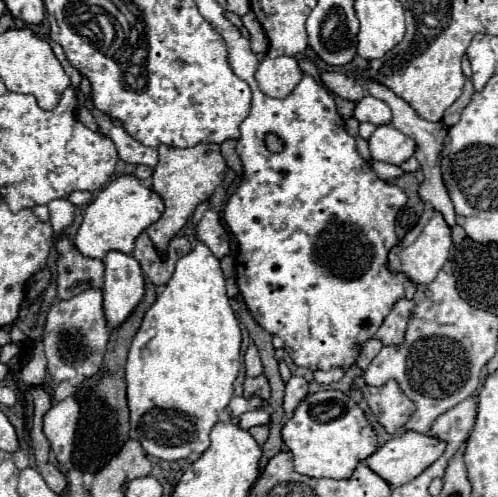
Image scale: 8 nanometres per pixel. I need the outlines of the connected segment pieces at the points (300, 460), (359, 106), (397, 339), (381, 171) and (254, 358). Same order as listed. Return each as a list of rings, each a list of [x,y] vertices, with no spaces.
[[[326,390],[306,396],[294,416],[282,428],[282,440],[294,456],[294,470],[310,478],[348,478],[358,462],[366,460],[376,448],[376,432],[358,404],[338,392]]]
[[[364,96],[360,102],[356,102],[354,118],[358,122],[372,122],[374,126],[384,126],[384,124],[392,122],[392,112],[382,100]]]
[[[400,298],[390,314],[386,316],[386,320],[382,322],[382,326],[378,328],[378,332],[374,334],[376,340],[380,340],[384,346],[396,346],[396,344],[402,344],[404,342],[404,332],[408,328],[408,320],[414,312],[416,304],[414,300],[408,300],[408,298]]]
[[[370,162],[372,170],[376,172],[376,176],[380,176],[382,180],[394,180],[394,178],[400,178],[404,174],[404,170],[400,166],[394,166],[394,164],[384,164],[384,162]]]
[[[254,344],[248,346],[248,350],[244,354],[244,364],[246,364],[246,374],[248,376],[262,374],[262,362],[260,362],[260,356],[258,356],[258,348]]]

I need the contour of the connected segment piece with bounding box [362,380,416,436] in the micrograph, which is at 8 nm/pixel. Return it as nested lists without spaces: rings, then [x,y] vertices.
[[[388,380],[384,386],[364,386],[362,388],[364,402],[370,406],[376,420],[386,428],[388,434],[398,434],[404,430],[406,422],[412,416],[412,400],[400,392],[400,386],[396,380]]]

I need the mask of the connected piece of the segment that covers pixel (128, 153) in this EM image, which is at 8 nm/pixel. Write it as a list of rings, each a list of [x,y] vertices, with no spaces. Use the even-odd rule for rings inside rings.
[[[82,78],[82,94],[86,98],[86,106],[90,108],[90,112],[94,114],[98,126],[100,126],[100,132],[106,134],[108,138],[112,138],[112,142],[116,144],[116,150],[118,150],[118,156],[124,160],[124,162],[130,162],[130,164],[146,164],[146,166],[154,166],[158,162],[158,152],[156,148],[150,148],[150,146],[144,146],[140,144],[138,140],[134,140],[124,128],[120,126],[114,126],[112,120],[104,114],[104,112],[98,112],[94,110],[92,102],[90,102],[90,82],[86,78]]]

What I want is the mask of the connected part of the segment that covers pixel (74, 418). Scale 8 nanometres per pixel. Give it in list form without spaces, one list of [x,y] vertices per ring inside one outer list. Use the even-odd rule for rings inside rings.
[[[68,396],[60,404],[54,404],[44,416],[44,434],[60,464],[70,462],[76,422],[78,422],[76,396]]]

